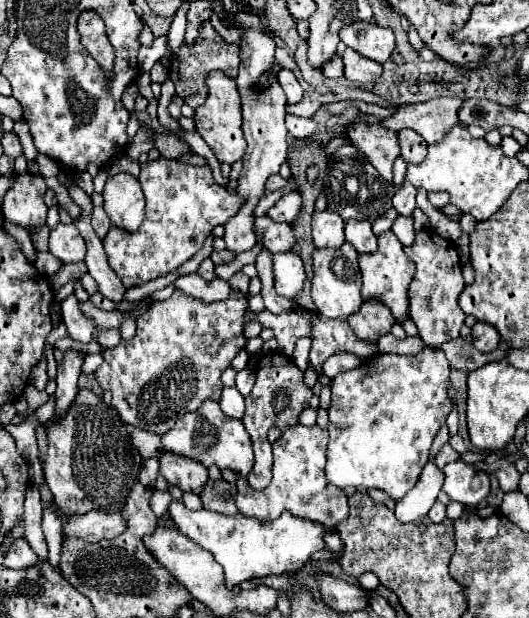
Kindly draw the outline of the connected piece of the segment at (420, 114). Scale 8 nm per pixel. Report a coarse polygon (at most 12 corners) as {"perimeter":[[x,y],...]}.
{"perimeter":[[461,99],[401,107],[387,119],[359,113],[371,125],[393,131],[409,127],[437,143],[455,125]]}

